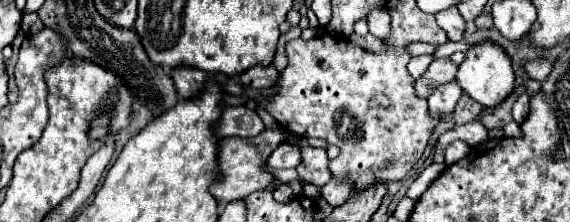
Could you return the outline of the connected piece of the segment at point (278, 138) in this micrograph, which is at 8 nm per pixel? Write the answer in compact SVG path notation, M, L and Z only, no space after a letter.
M280 126L276 128L266 128L254 138L220 138L218 142L218 170L220 170L220 180L212 182L210 194L216 200L222 202L232 202L232 200L244 200L248 194L256 190L264 190L272 186L272 176L262 170L266 166L266 158L274 152L274 148L284 142L284 130Z

